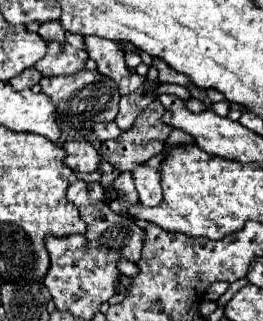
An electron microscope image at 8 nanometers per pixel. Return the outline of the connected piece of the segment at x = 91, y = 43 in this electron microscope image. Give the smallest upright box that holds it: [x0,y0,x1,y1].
[84,36,148,96]

